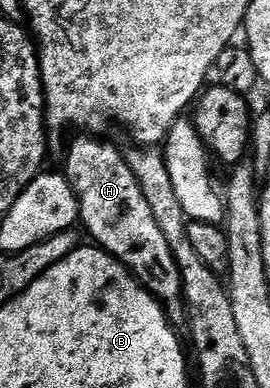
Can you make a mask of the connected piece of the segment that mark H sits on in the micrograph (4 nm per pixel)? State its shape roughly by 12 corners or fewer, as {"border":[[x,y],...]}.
{"border":[[77,136],[63,173],[84,233],[186,325],[167,236],[124,153]]}

